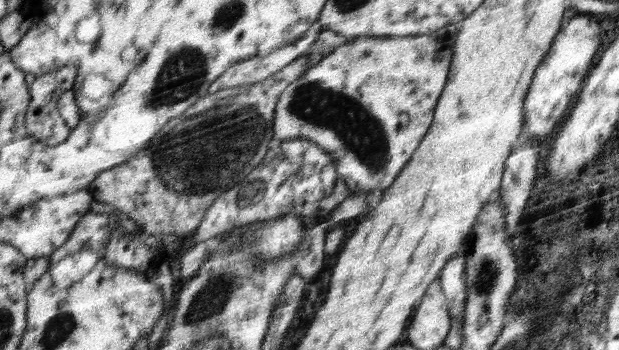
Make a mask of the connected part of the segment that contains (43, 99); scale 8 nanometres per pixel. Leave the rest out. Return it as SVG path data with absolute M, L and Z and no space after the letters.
M69 65L61 70L51 72L49 75L36 78L31 88L32 101L27 113L28 130L35 141L44 146L57 147L65 143L72 134L72 127L69 127L67 120L59 113L61 98L76 87L79 76L79 67Z

